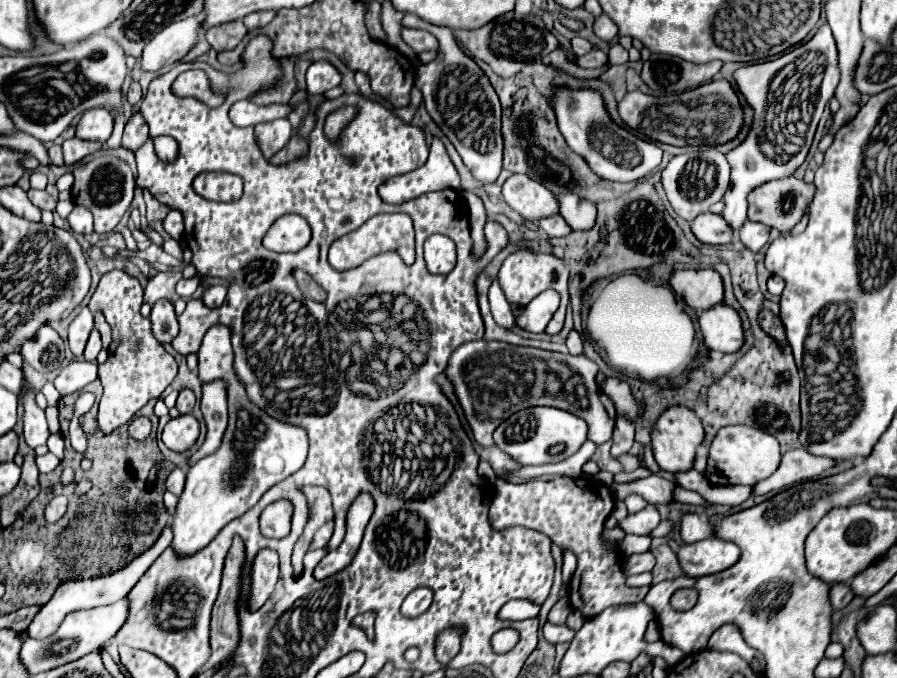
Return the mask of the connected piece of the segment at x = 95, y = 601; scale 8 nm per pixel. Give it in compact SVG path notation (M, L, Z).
M167 526L163 530L163 534L159 536L159 540L147 550L143 552L139 558L135 558L129 566L125 566L123 570L115 572L115 574L109 574L109 576L101 576L101 578L87 578L87 580L67 580L63 582L57 592L53 594L53 598L39 610L39 614L35 616L35 620L31 622L31 626L27 628L29 636L35 638L35 640L45 640L47 636L53 636L57 632L57 628L61 626L63 618L75 610L87 610L87 608L97 608L97 606L105 606L105 604L113 604L121 598L125 598L131 588L139 582L139 576L143 576L147 572L147 568L155 562L155 558L171 544L171 528Z

